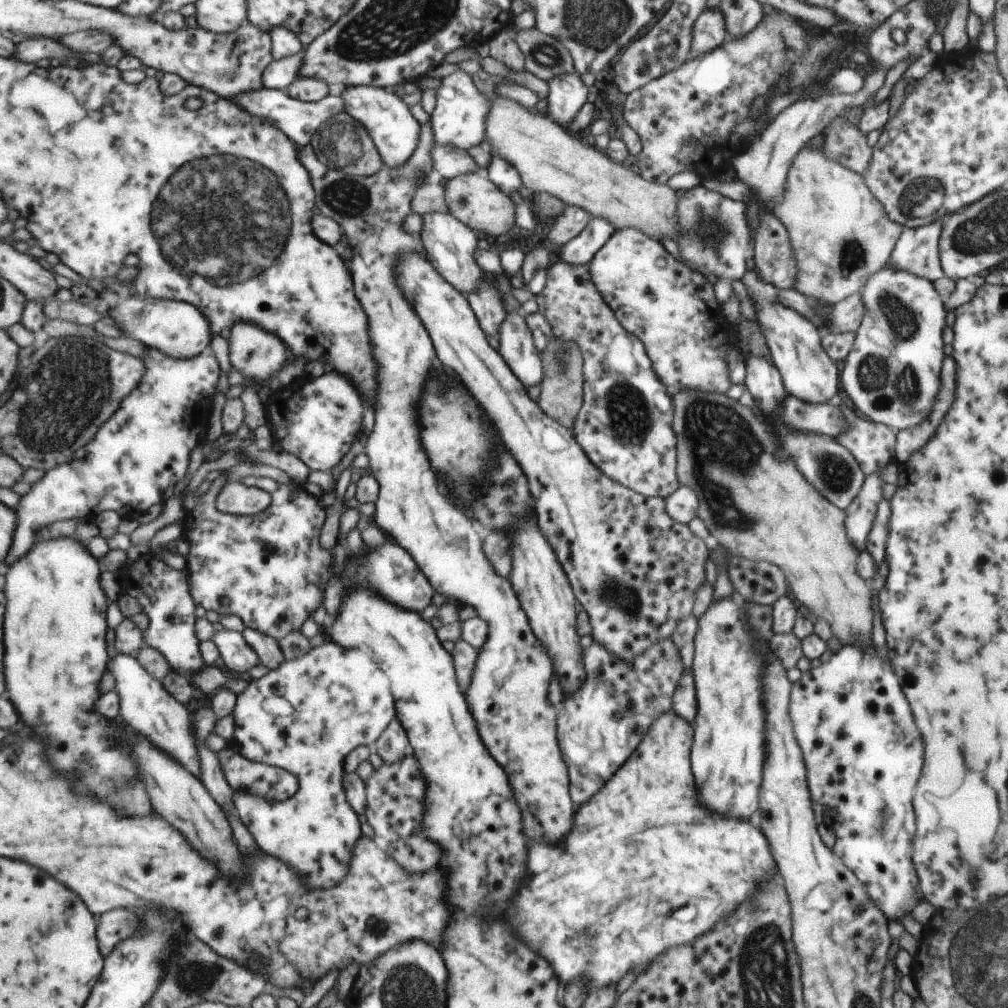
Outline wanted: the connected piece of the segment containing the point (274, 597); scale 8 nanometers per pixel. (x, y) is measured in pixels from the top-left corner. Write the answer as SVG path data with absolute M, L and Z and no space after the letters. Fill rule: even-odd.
M222 472L197 507L189 513L190 529L187 539L191 546L186 558L189 563L191 589L197 605L204 606L208 611L216 611L219 615L237 615L250 629L282 642L295 631L301 631L310 616L324 605L334 561L333 548L324 550L320 544L328 512L320 506L320 499L301 484L282 484L272 478L254 476L241 478L241 482L248 487L257 487L271 493L273 504L263 514L255 516L235 516L221 512L217 503L229 484L227 472ZM224 598L230 599L230 603L224 604Z

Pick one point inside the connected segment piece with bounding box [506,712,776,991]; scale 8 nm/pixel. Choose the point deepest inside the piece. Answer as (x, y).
(598, 905)

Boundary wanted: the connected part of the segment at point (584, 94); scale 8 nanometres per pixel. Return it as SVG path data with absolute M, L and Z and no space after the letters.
M577 73L562 74L547 82L548 114L558 125L566 128L588 100L588 87Z

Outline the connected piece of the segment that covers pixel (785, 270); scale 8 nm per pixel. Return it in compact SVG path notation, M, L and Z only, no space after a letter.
M768 211L754 230L755 272L778 290L794 288L800 271L788 236L785 225Z

